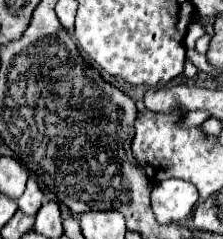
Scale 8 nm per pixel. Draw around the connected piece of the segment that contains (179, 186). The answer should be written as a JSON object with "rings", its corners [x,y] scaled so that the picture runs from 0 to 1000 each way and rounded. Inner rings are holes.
{"rings":[[[753,749],[682,791],[682,883],[709,933],[825,925],[888,841],[888,799],[816,749]]]}

